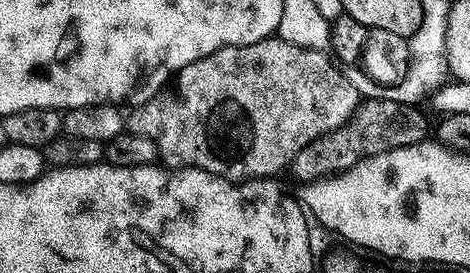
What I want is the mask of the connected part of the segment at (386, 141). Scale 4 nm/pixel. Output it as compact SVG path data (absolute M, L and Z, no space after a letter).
M363 99L358 109L336 130L304 146L304 150L300 150L296 158L292 158L292 162L288 165L288 172L299 180L299 185L309 186L323 178L348 171L364 158L372 158L376 154L384 154L388 150L396 150L404 146L421 144L427 139L428 132L426 132L426 116L419 108L398 101Z

